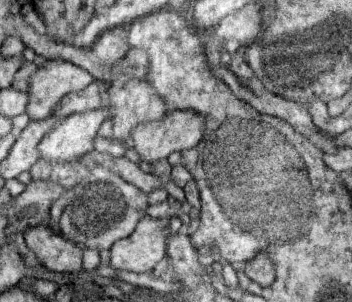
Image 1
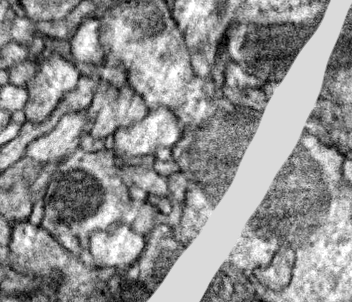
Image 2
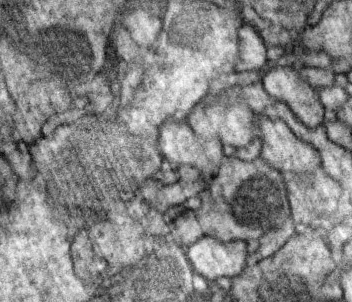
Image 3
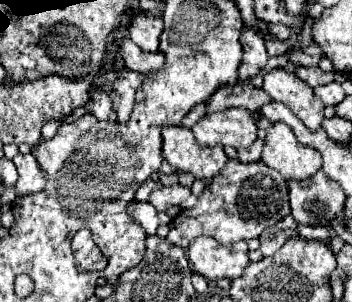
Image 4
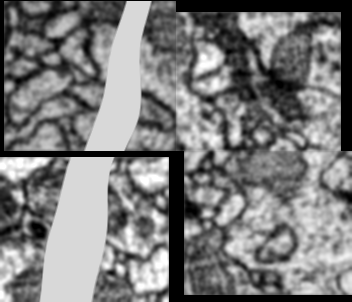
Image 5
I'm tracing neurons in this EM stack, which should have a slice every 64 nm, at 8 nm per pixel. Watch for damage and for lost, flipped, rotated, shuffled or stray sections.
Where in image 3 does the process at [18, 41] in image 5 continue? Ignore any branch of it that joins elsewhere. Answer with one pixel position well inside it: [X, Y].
[321, 60]

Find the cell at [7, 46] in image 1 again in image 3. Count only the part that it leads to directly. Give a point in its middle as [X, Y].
[337, 33]

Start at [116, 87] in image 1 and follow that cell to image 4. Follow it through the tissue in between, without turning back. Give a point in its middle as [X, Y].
[235, 127]

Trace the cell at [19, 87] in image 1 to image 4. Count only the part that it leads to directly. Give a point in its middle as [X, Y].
[314, 77]

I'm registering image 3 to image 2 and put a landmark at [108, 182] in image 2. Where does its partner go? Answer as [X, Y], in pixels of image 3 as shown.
[223, 191]

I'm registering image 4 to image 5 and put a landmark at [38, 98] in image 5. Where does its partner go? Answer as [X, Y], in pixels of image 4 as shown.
[292, 105]

